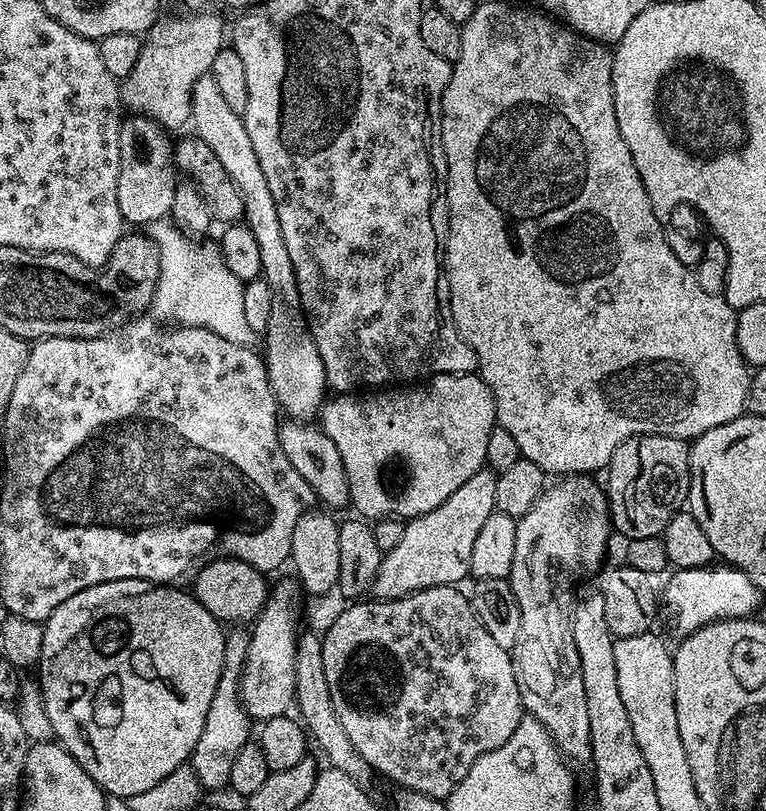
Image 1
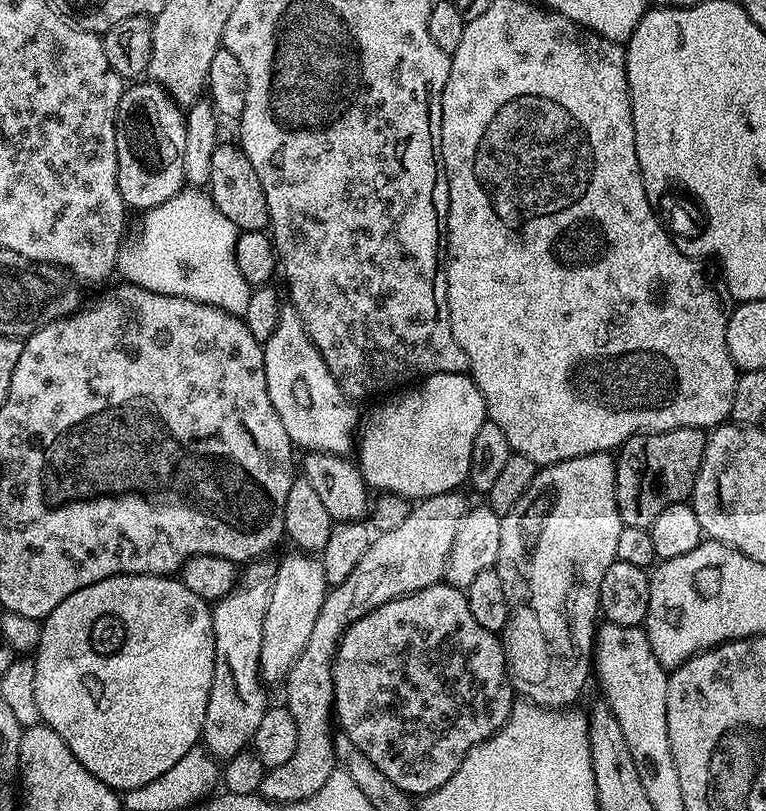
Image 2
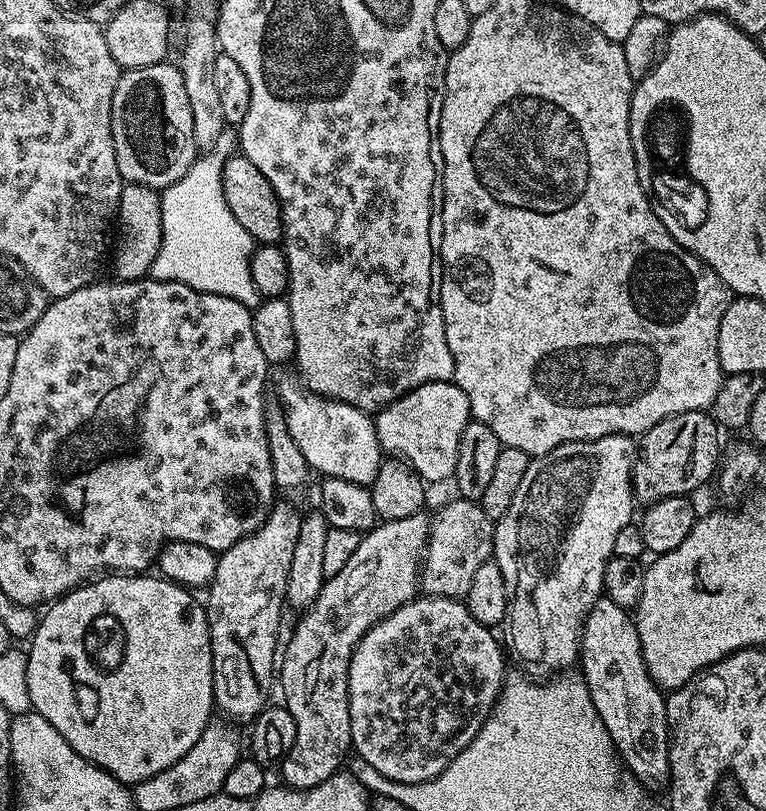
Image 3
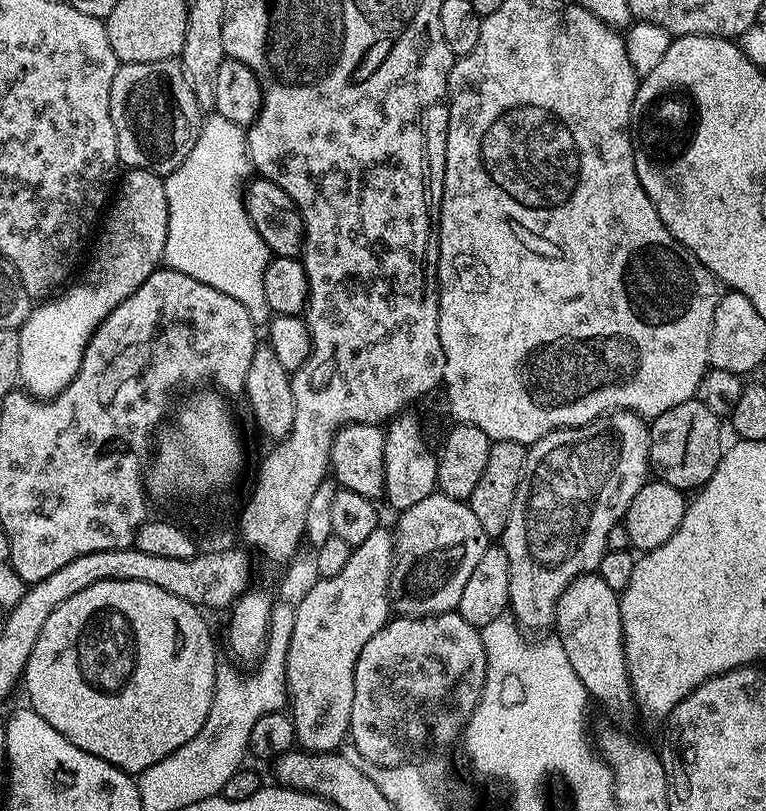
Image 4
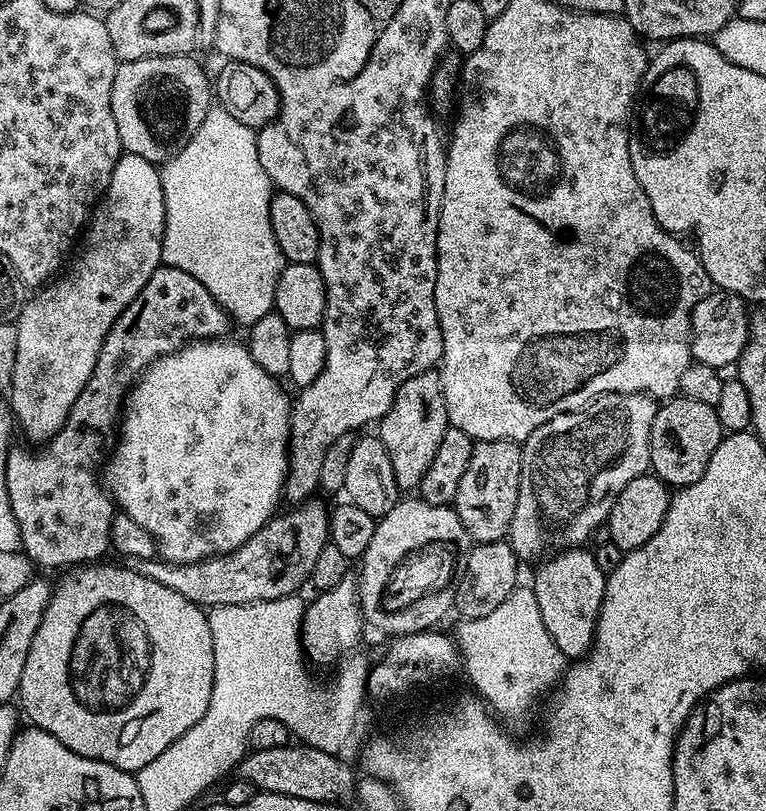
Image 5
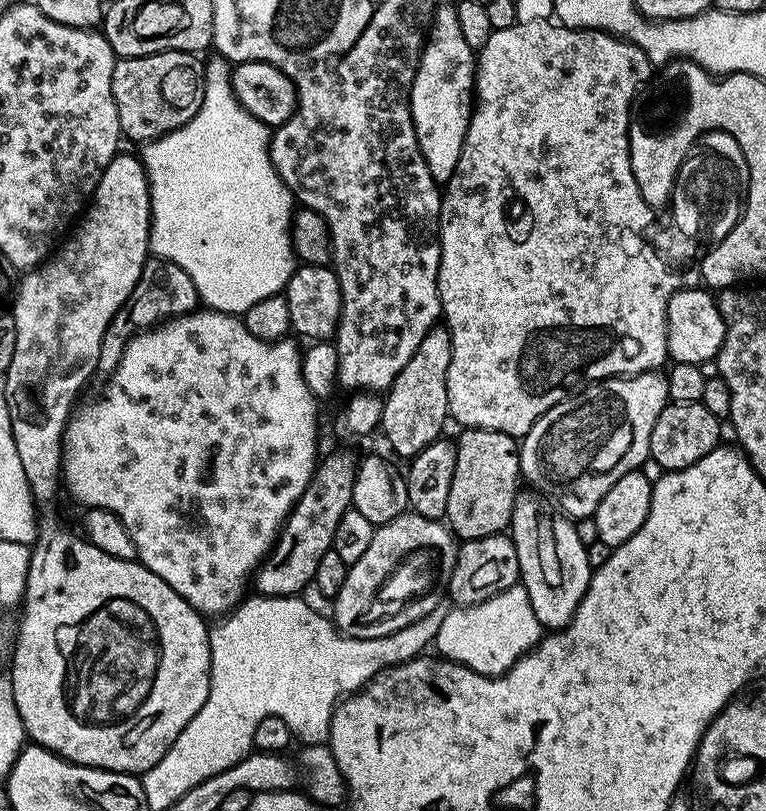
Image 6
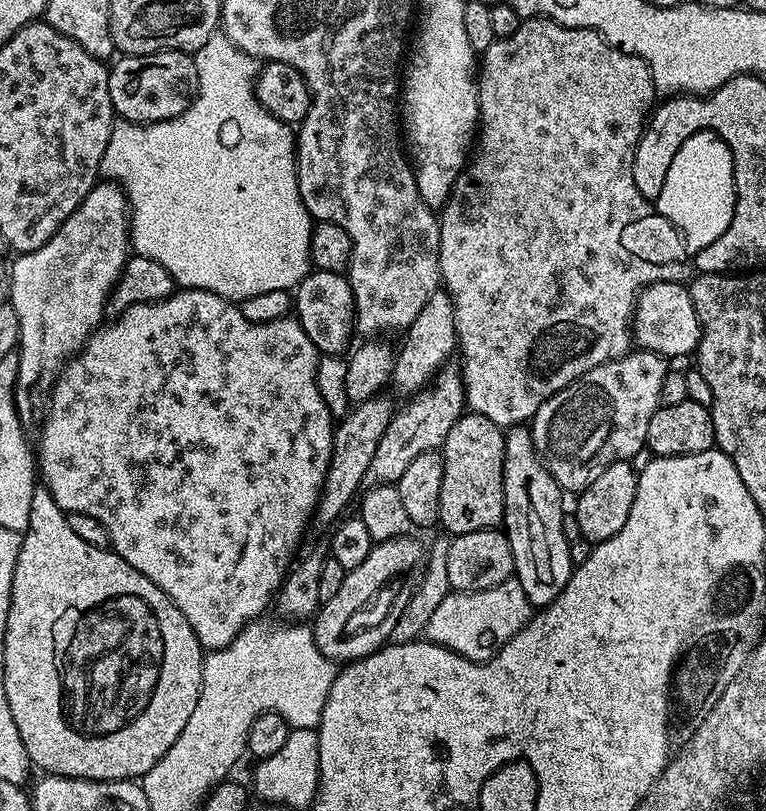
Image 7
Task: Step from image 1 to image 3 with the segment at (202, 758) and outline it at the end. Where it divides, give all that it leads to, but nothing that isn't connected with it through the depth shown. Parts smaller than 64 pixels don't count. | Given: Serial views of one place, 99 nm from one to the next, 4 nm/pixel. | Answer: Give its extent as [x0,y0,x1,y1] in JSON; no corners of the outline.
[206,502,301,721]

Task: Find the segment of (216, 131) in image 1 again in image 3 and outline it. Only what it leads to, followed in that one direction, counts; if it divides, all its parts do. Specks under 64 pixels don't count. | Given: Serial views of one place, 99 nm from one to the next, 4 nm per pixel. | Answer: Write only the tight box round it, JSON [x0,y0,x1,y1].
[277,376,382,486]

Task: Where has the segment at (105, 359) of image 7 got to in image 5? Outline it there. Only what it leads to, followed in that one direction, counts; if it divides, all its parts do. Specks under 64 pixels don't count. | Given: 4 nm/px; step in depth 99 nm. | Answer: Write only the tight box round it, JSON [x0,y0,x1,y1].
[102,339,293,564]

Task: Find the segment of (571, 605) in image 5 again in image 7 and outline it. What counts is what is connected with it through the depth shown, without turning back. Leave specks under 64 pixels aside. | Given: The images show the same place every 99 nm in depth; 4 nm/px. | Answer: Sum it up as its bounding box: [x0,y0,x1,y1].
[503,426,573,609]

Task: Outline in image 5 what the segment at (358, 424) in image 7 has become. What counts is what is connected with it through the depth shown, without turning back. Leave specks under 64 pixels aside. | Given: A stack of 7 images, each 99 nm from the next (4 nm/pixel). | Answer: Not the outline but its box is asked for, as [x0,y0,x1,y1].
[135,499,330,608]

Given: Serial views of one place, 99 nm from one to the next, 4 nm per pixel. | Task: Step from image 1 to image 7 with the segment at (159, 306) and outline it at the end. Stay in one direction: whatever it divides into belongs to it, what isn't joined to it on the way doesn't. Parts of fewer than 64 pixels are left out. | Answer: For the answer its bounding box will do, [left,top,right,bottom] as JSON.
[100,31,314,302]

